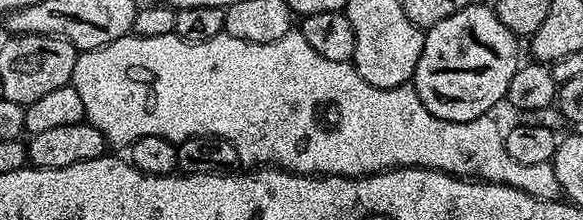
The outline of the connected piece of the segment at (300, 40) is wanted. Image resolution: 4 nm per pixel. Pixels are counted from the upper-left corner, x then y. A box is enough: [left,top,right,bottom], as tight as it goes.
[72,29,563,199]

